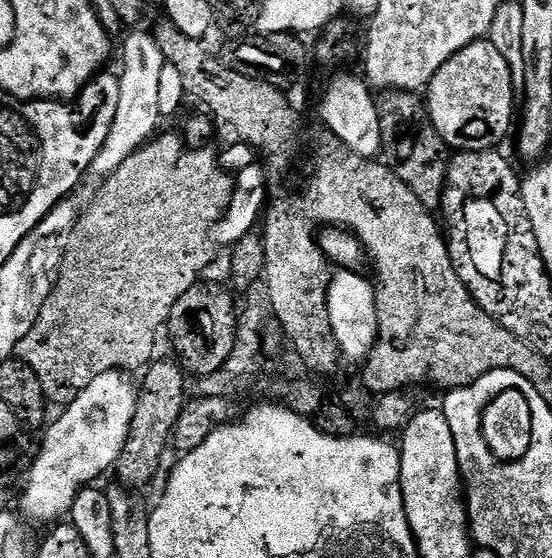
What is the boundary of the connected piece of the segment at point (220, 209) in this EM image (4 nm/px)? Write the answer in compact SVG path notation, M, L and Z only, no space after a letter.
M163 133L154 136L148 143L135 150L110 177L100 182L101 190L94 195L90 205L84 206L81 216L67 234L61 274L57 276L57 282L47 303L41 308L41 320L37 323L35 337L41 340L43 348L57 349L58 355L61 356L61 381L67 388L73 389L72 391L80 391L87 387L96 376L103 375L104 372L141 368L144 370L154 360L153 348L157 345L157 332L160 329L162 332L166 328L171 307L175 307L175 303L179 303L179 299L187 295L189 288L198 284L200 277L197 276L213 261L213 249L215 250L213 229L228 211L232 201L234 178L221 168L216 152L212 153L209 149L188 149L175 134Z

